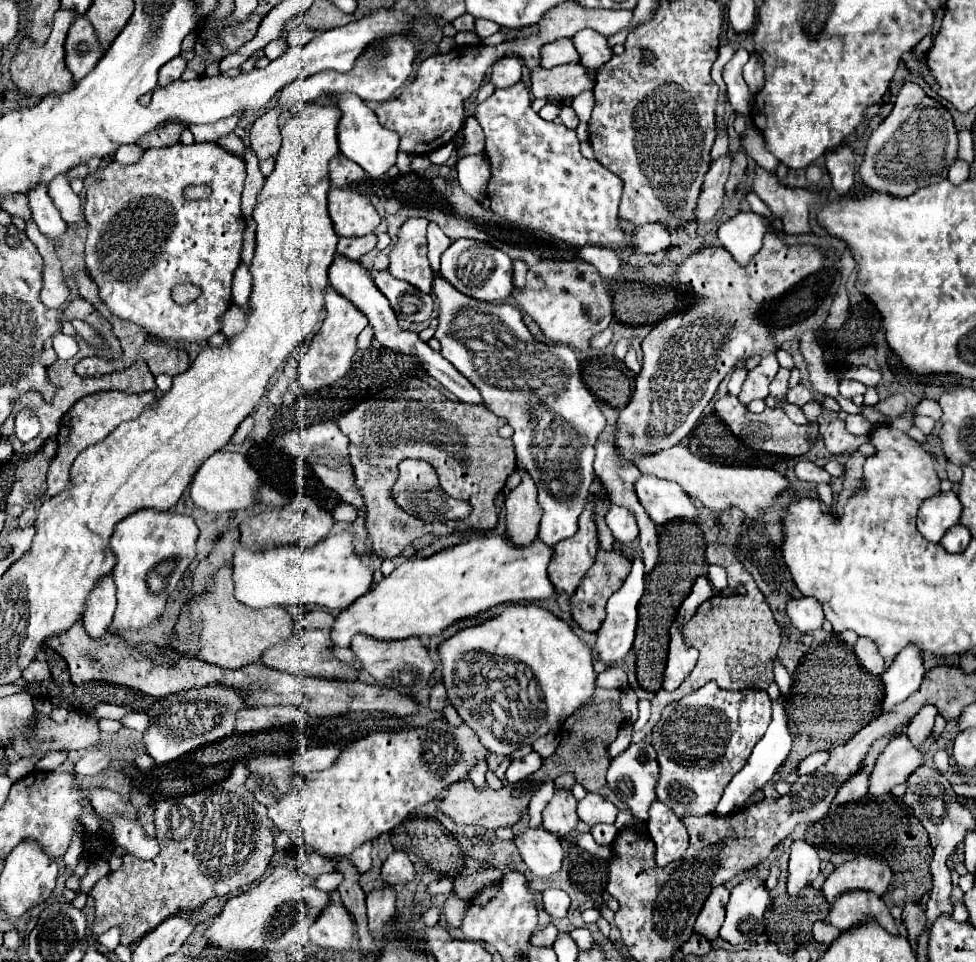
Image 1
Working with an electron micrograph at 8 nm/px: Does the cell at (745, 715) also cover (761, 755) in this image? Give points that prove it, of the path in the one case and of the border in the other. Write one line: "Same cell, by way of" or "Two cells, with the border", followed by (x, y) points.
Two cells, with the border (714, 813), (716, 806), (722, 799), (726, 786), (746, 765), (746, 762), (749, 761), (752, 755), (754, 746), (766, 734), (771, 722), (771, 700)

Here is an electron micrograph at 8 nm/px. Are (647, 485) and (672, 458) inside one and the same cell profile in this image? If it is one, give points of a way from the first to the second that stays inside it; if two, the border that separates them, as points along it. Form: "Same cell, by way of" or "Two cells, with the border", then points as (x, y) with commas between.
Two cells, with the border (641, 474), (654, 475), (658, 478), (678, 483), (682, 490), (695, 502)

